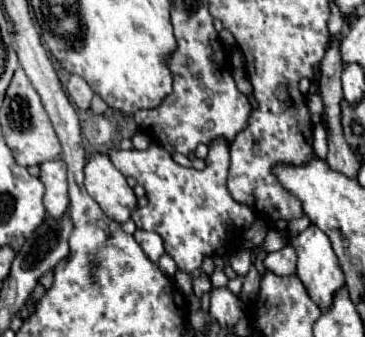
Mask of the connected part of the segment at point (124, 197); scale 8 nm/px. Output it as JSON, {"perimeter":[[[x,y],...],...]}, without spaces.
{"perimeter":[[[95,154],[87,162],[85,190],[101,206],[103,214],[119,224],[127,222],[137,210],[137,196],[133,188],[113,166],[113,162],[103,154]]]}

